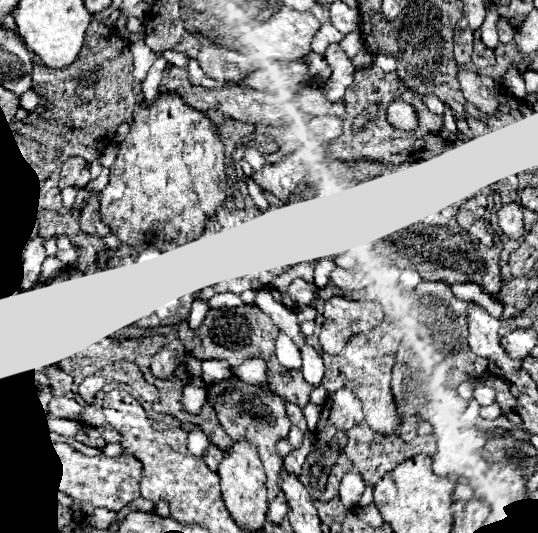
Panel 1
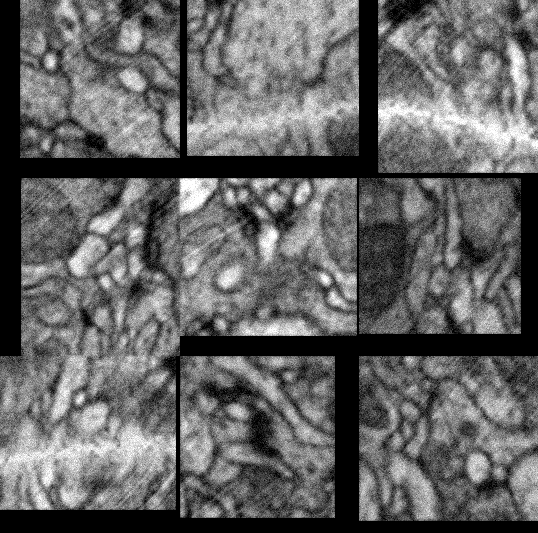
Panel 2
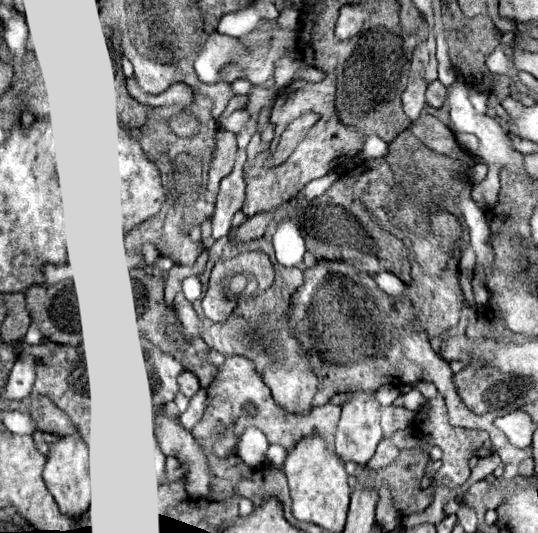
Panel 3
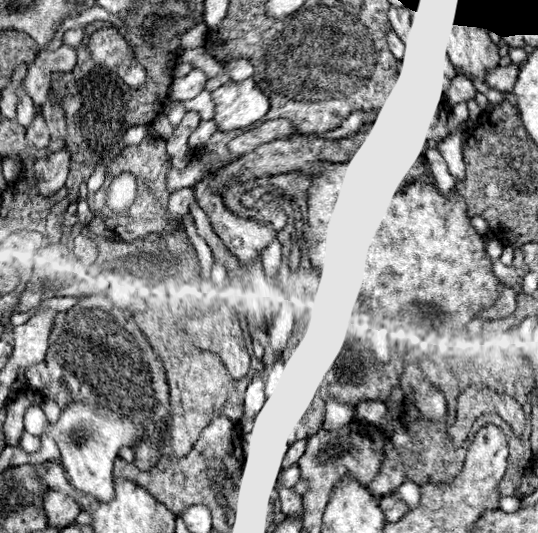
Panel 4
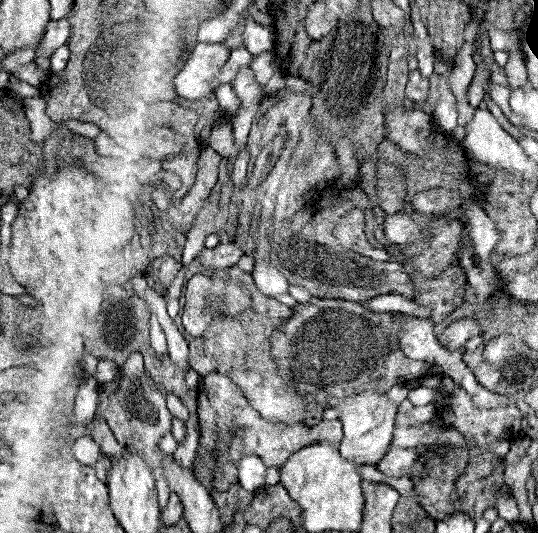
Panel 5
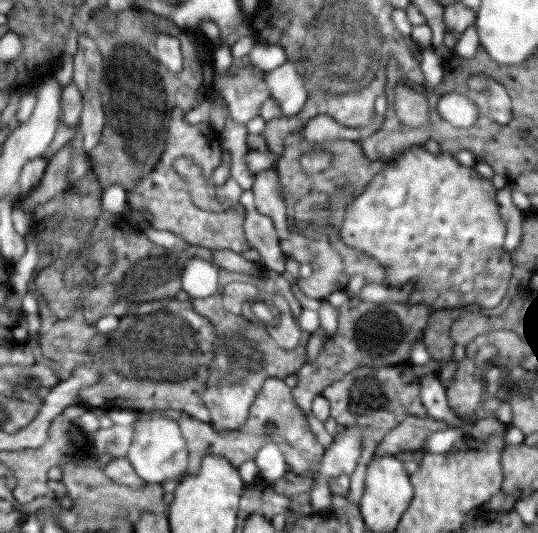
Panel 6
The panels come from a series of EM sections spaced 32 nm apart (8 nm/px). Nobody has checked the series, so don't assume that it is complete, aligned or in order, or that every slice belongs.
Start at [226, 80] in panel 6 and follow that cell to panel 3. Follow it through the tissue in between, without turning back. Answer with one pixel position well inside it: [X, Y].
[258, 68]

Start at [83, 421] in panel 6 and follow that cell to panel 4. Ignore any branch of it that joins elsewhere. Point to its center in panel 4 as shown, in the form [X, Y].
[85, 441]

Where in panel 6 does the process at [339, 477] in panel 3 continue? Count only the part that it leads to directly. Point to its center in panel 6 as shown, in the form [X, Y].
[206, 508]

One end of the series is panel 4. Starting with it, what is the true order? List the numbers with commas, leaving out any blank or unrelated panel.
4, 1, 5, 2, 3, 6

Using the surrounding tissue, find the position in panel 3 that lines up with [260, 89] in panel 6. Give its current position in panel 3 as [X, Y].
[240, 54]

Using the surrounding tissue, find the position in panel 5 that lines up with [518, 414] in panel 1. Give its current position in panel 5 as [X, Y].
[452, 412]

